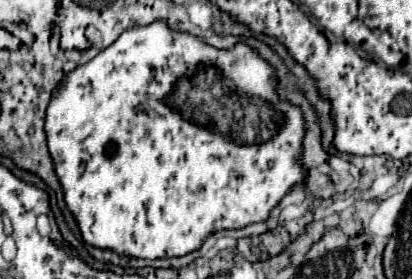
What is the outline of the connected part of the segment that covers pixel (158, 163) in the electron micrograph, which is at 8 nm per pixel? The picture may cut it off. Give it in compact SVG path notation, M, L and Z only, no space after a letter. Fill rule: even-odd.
M165 20L125 30L93 60L69 72L51 94L45 134L65 204L77 220L83 240L89 246L113 250L119 256L149 260L179 258L201 248L203 240L213 232L239 230L255 222L265 222L281 198L307 178L301 166L305 118L301 108L279 100L277 84L275 68L251 46L237 42L231 50L219 50L189 32L173 32ZM202 65L223 70L225 78L242 94L269 100L285 114L285 128L269 144L237 146L210 128L187 122L179 110L165 106L161 98L169 94L169 88L179 78L194 76Z

